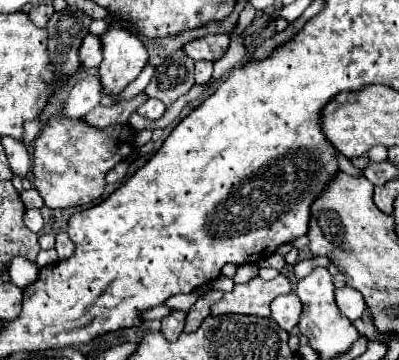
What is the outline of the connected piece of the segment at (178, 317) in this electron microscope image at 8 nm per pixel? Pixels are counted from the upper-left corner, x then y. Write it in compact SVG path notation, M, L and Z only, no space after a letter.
M174 310L170 316L162 318L162 330L160 332L164 334L166 340L170 340L170 342L178 340L178 336L184 330L184 318L186 318L186 312L182 312L182 310Z

